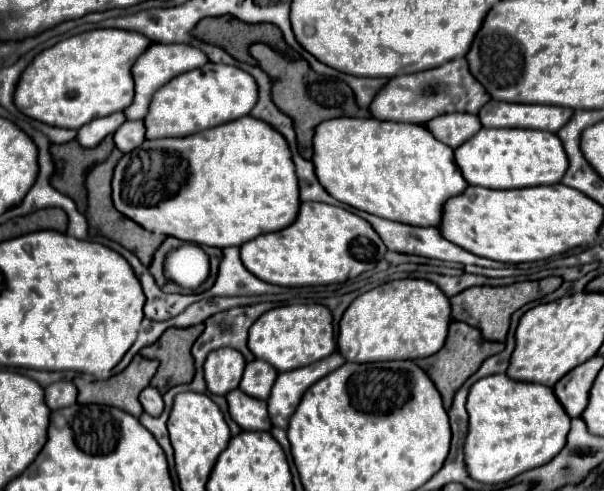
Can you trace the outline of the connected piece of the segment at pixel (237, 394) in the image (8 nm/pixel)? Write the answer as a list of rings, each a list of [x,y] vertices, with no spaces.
[[[235,389],[227,395],[227,403],[229,403],[229,415],[233,417],[237,425],[241,425],[241,429],[245,431],[269,431],[271,429],[271,419],[267,415],[265,401],[259,401]]]

